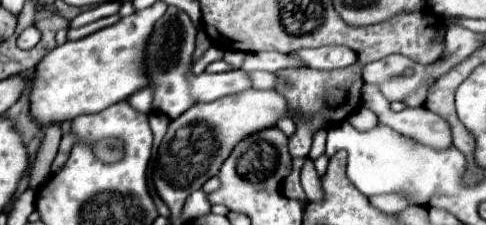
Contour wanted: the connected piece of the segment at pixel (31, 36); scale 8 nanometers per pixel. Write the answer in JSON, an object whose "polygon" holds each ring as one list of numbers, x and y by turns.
{"polygon":[[32,25,32,27,24,29,24,31,18,35,18,47,20,47,20,49,32,49,32,47,40,41,40,37,42,37,42,33]]}

